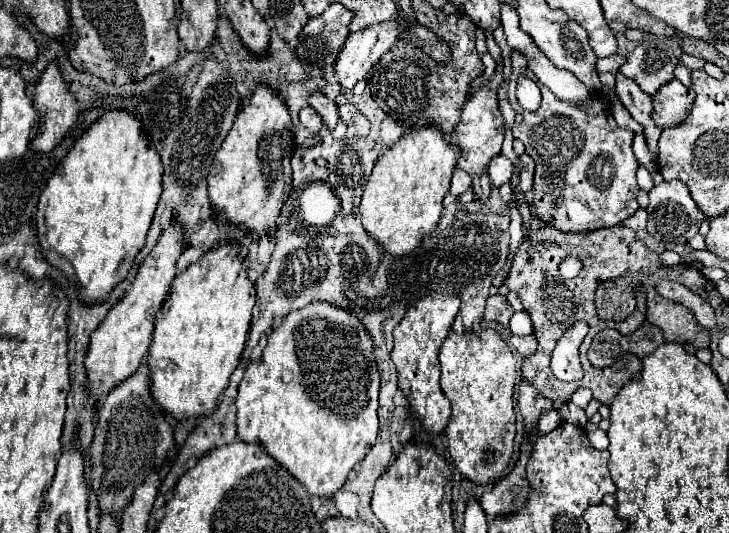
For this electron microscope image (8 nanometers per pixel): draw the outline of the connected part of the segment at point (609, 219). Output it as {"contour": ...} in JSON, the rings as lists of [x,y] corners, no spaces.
{"contour":[[[519,52],[511,54],[511,82],[509,82],[509,102],[517,114],[523,116],[523,124],[513,126],[513,136],[525,144],[525,152],[535,160],[535,180],[531,190],[531,212],[541,220],[543,226],[553,226],[559,232],[593,232],[601,228],[611,228],[621,224],[625,218],[635,214],[639,208],[635,194],[639,190],[635,172],[639,168],[637,158],[633,154],[633,132],[623,130],[615,124],[611,114],[609,100],[603,100],[599,94],[595,96],[595,104],[591,108],[575,108],[575,104],[563,104],[563,100],[555,100],[547,88],[541,88],[543,102],[539,110],[523,110],[517,102],[517,78],[527,76],[535,78],[535,74],[527,68],[527,58],[519,56]]]}

